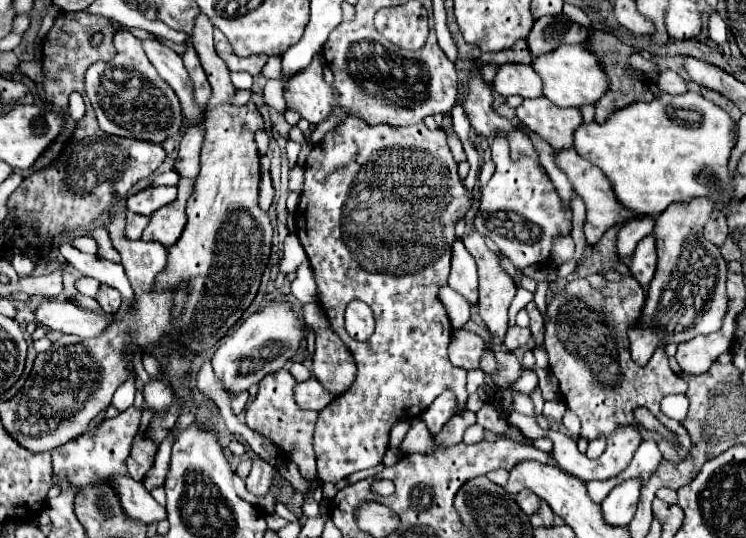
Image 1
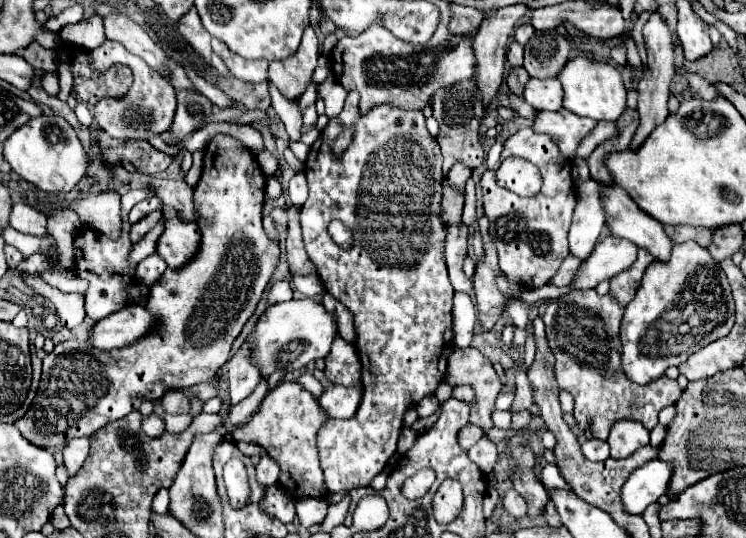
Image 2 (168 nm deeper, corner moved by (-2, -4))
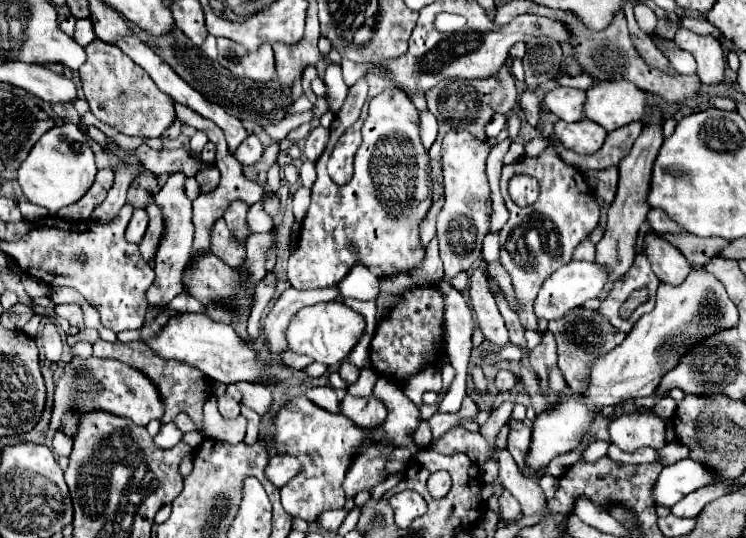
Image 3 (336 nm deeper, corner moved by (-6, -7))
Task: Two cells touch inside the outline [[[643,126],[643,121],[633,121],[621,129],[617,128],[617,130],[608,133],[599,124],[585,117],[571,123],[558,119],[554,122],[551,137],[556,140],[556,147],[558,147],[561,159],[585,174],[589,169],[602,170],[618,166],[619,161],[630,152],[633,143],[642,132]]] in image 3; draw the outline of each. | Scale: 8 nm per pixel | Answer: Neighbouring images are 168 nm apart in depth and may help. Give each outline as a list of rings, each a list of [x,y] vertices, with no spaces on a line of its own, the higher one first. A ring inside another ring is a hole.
[[[583,117],[571,123],[556,120],[551,137],[576,154],[593,155],[605,143],[607,133],[599,124]]]
[[[633,121],[621,129],[607,133],[605,143],[593,155],[579,155],[556,142],[561,159],[578,169],[581,173],[590,170],[602,170],[611,166],[618,166],[619,161],[630,152],[633,143],[642,132],[643,121]]]

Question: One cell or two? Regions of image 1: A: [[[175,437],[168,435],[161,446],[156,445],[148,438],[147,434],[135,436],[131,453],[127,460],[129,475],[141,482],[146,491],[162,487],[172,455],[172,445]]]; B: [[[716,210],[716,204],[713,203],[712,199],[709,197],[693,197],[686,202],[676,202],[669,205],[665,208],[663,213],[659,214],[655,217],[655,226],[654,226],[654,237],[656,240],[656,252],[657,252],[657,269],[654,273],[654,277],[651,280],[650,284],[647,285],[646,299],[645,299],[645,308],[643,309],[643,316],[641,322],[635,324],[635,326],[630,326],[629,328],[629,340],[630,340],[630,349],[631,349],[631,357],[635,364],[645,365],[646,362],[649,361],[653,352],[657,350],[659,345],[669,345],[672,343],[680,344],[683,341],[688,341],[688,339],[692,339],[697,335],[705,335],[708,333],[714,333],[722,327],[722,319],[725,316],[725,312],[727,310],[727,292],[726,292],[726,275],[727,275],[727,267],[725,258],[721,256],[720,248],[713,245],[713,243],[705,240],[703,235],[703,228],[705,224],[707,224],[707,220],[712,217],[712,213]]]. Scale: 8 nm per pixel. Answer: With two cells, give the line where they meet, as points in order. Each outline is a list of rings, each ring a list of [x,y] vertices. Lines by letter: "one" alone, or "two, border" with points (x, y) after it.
A: two, border (158, 448), (150, 467), (140, 481)
B: one

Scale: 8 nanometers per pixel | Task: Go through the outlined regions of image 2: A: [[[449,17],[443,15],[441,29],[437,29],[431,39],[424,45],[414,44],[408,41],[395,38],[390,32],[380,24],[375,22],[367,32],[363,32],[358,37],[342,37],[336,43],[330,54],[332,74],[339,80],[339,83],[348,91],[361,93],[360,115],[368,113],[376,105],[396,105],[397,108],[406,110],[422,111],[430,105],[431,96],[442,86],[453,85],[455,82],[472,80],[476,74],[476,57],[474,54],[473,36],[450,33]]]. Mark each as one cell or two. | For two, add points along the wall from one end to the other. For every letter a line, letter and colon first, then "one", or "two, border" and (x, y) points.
A: one

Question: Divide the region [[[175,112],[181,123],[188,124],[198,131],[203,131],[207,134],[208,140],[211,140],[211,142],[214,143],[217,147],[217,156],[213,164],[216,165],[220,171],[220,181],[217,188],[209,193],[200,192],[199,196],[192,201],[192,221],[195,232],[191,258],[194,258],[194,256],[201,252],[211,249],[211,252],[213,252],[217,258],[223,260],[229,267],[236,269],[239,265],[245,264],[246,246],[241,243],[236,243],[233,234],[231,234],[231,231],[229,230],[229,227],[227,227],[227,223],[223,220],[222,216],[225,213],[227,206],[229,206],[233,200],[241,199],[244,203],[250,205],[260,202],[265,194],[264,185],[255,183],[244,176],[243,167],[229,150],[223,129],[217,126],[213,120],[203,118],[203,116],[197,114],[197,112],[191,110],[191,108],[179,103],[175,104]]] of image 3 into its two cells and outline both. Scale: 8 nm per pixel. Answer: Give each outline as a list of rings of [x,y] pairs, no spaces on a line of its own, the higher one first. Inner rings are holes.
[[[179,103],[175,104],[175,112],[178,120],[181,121],[181,123],[188,124],[198,131],[203,131],[205,134],[207,134],[207,138],[209,138],[208,140],[211,140],[211,142],[213,142],[217,147],[217,156],[213,164],[216,165],[220,171],[219,185],[212,192],[200,192],[199,196],[197,196],[197,198],[192,201],[192,221],[195,232],[192,244],[191,258],[194,258],[194,256],[200,254],[201,252],[210,250],[211,226],[214,226],[214,223],[217,221],[217,219],[222,218],[227,209],[227,206],[229,206],[233,200],[241,199],[244,201],[244,203],[252,205],[256,202],[261,201],[263,195],[265,194],[265,190],[264,185],[255,183],[254,181],[249,180],[246,176],[244,176],[243,167],[241,164],[239,164],[239,162],[235,159],[234,155],[229,150],[223,129],[217,126],[213,120],[203,118],[203,116],[197,114],[197,112],[191,110],[191,108],[183,106],[183,104]]]
[[[223,218],[217,219],[210,230],[210,249],[217,258],[231,268],[245,264],[246,246],[236,243]]]

